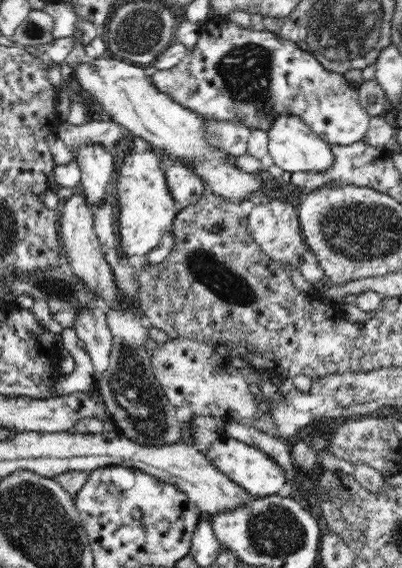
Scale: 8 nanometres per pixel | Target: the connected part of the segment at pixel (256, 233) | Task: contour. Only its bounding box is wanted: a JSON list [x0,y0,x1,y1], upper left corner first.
[245,202,308,270]

